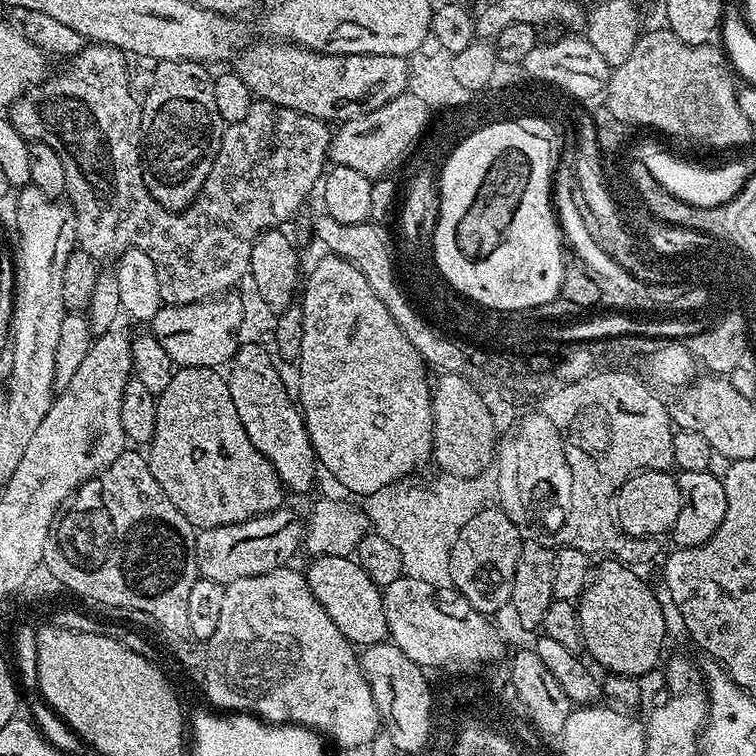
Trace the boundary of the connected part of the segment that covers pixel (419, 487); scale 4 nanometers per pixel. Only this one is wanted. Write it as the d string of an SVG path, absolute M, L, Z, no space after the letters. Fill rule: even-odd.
M412 478L395 480L390 486L382 486L382 490L365 496L362 500L362 511L367 517L371 531L375 533L375 535L386 538L386 542L390 542L390 546L394 546L394 550L398 550L398 554L402 558L403 575L414 578L418 582L429 583L430 586L436 589L452 587L452 579L450 578L450 550L454 546L454 541L458 538L458 534L462 534L462 526L466 526L466 522L470 522L470 518L474 518L474 514L479 512L482 507L482 501L480 501L478 497L468 496L469 485L465 483L465 481L451 478L439 479L440 480L424 480L421 484L415 484L415 479Z

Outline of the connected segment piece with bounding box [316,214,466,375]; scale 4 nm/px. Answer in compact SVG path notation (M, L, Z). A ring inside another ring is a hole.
M327 214L321 215L316 224L316 234L319 240L327 247L331 255L340 256L348 260L359 269L360 273L370 282L371 289L383 300L383 305L390 312L402 330L410 344L418 350L421 358L433 369L441 373L454 373L463 375L466 370L464 349L465 347L448 337L445 333L440 334L409 300L403 285L398 284L398 270L396 267L396 244L388 229L383 223L371 220L362 223L342 223ZM397 280L398 282L397 282Z

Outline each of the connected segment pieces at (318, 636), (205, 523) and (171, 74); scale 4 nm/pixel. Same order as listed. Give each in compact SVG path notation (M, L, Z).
M281 566L257 577L238 578L225 587L218 630L206 641L204 700L213 709L255 714L269 724L315 729L340 748L364 748L381 731L382 721L360 669L357 649L330 622L330 614L322 610L310 590L307 575L290 567Z
M177 367L170 378L170 386L166 386L166 390L162 395L156 397L156 417L154 418L154 430L152 431L152 439L146 448L146 459L150 470L154 474L154 478L158 482L158 486L162 486L162 490L166 494L166 498L170 498L170 502L174 502L174 506L180 511L186 519L192 524L193 529L201 530L203 528L222 527L227 524L238 524L255 516L265 516L268 512L279 509L285 502L286 489L284 483L278 478L278 474L274 470L274 466L262 455L254 446L254 442L250 442L250 438L246 434L246 430L242 426L242 422L238 418L238 410L234 410L234 402L230 398L230 390L228 389L228 381L215 368L181 368Z
M162 60L152 72L152 85L142 96L140 109L140 167L144 169L146 190L163 208L182 212L202 190L210 174L210 166L218 154L220 139L225 130L214 103L213 73L208 73L203 63L195 60Z

